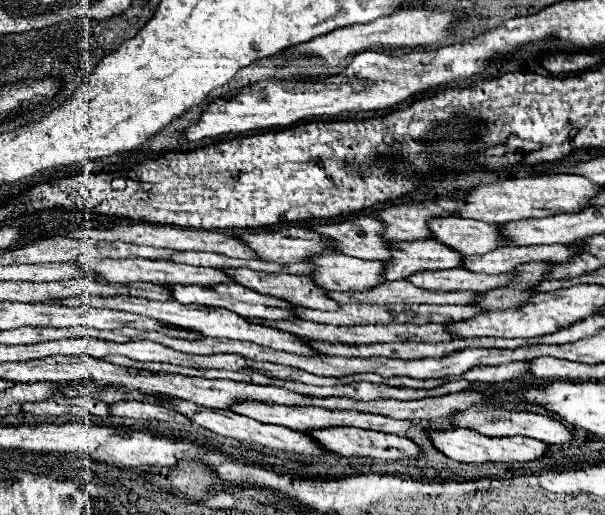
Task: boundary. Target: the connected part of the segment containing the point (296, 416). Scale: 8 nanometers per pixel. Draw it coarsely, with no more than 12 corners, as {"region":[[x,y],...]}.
{"region":[[242,401],[234,413],[294,431],[360,427],[404,435],[412,423],[372,413]]}

